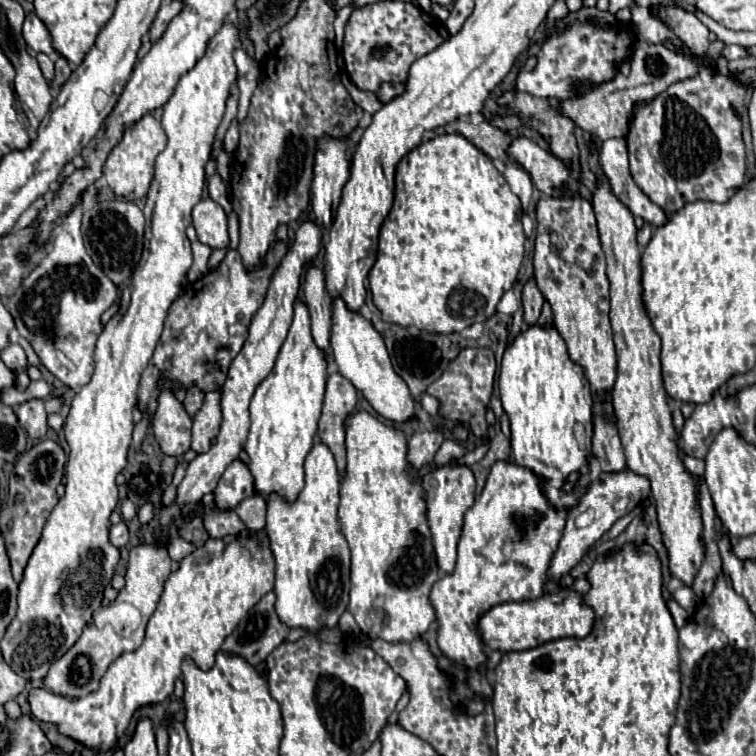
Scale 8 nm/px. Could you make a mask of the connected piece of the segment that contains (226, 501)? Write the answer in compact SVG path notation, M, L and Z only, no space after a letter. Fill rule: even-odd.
M236 458L220 476L216 486L216 506L224 510L234 510L240 500L252 496L254 478L250 476L248 466Z

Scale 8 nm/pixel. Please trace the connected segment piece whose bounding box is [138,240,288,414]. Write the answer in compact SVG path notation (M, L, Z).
M276 240L276 244L264 256L262 266L246 270L238 250L228 250L216 270L202 276L198 282L188 286L180 298L174 300L164 322L162 338L140 380L138 406L142 412L148 410L152 414L156 410L156 400L160 394L160 390L156 390L158 376L164 376L172 382L178 380L184 388L196 384L202 392L222 388L226 372L248 336L250 320L262 306L270 278L286 252L288 246L282 240Z

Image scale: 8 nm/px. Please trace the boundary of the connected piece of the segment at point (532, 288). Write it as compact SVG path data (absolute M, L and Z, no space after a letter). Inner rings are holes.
M530 278L522 290L522 304L524 304L524 320L526 324L536 324L538 322L538 316L540 316L540 310L542 310L542 302L544 302L544 296L542 292L538 290L538 284L534 278Z

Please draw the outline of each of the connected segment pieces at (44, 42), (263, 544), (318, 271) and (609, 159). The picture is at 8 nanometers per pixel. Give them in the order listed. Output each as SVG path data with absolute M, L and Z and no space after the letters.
M26 14L24 20L24 40L26 44L34 50L34 52L44 52L44 54L56 54L54 46L52 46L52 38L44 26L44 22L34 14Z
M246 528L238 536L224 536L222 540L208 538L202 548L196 548L180 562L180 568L172 572L164 584L164 592L160 596L160 602L148 620L146 626L146 638L142 646L134 652L126 652L118 656L108 672L104 674L98 692L90 692L88 696L80 700L68 700L64 696L58 696L46 688L32 688L28 702L32 708L32 714L42 722L54 722L58 724L58 730L66 736L72 736L74 740L82 742L88 748L96 750L112 750L118 742L118 738L124 734L126 726L132 720L132 712L140 704L152 704L162 702L174 692L174 682L180 678L180 664L184 656L190 656L198 668L208 670L214 666L214 656L220 650L226 636L234 632L238 622L248 614L248 610L262 598L262 594L268 594L274 588L274 558L270 552L270 544L266 538L266 532L262 530L262 538L254 538L252 532Z
M308 266L304 274L304 300L310 308L312 316L312 336L316 344L322 350L328 350L330 344L330 326L332 326L332 300L326 292L326 280L324 280L324 270L318 266Z
M610 138L600 148L600 168L610 180L614 194L628 206L634 216L644 218L652 226L662 226L668 216L656 206L632 180L628 168L628 149L625 138Z

